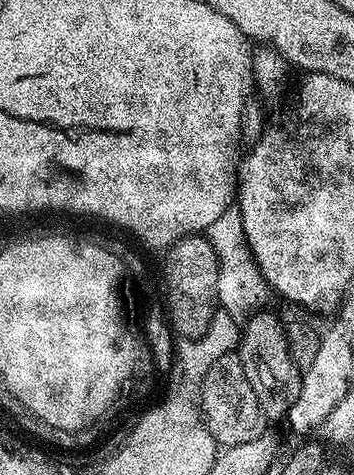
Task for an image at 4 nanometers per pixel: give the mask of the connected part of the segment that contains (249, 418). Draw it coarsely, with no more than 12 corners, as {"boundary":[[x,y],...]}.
{"boundary":[[237,351],[216,358],[200,411],[222,448],[252,442],[268,421]]}

